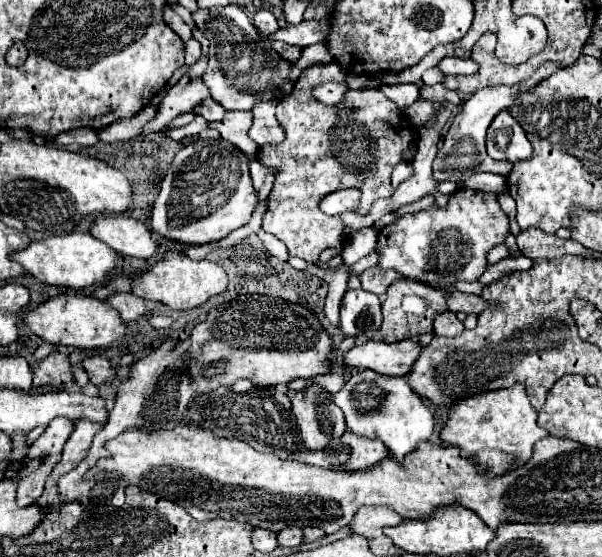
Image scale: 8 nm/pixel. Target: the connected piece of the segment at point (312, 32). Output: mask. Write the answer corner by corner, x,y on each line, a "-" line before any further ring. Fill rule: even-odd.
303,21
298,25
289,28
280,28
273,35
266,39
272,43
275,40
282,40
290,45
298,45
302,48
314,43
321,42
319,21

